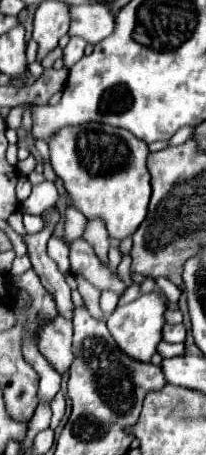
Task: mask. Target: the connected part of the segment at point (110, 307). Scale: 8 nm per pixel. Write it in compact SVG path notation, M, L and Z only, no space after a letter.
M110 290L102 292L100 308L102 308L102 312L104 312L106 316L110 316L110 314L114 312L114 308L116 308L116 304L118 304L118 298L120 298L120 296L116 296L116 292L110 292Z

